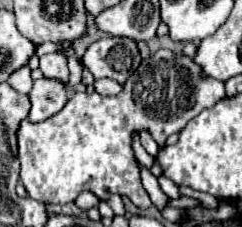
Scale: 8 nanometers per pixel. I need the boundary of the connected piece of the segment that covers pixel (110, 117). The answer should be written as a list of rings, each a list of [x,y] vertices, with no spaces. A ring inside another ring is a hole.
[[[161,49],[139,65],[139,69],[123,85],[123,91],[119,95],[103,97],[99,93],[73,93],[69,103],[57,115],[41,123],[21,123],[21,131],[17,133],[21,161],[19,181],[25,185],[31,199],[43,203],[69,203],[75,201],[83,189],[87,189],[93,191],[101,201],[107,201],[109,193],[119,193],[129,197],[139,209],[149,209],[151,201],[141,185],[137,159],[131,149],[131,133],[141,129],[149,129],[151,135],[159,137],[165,137],[165,133],[179,133],[193,117],[197,117],[203,109],[215,105],[223,97],[225,85],[217,79],[201,79],[201,69],[193,63],[191,57]]]

